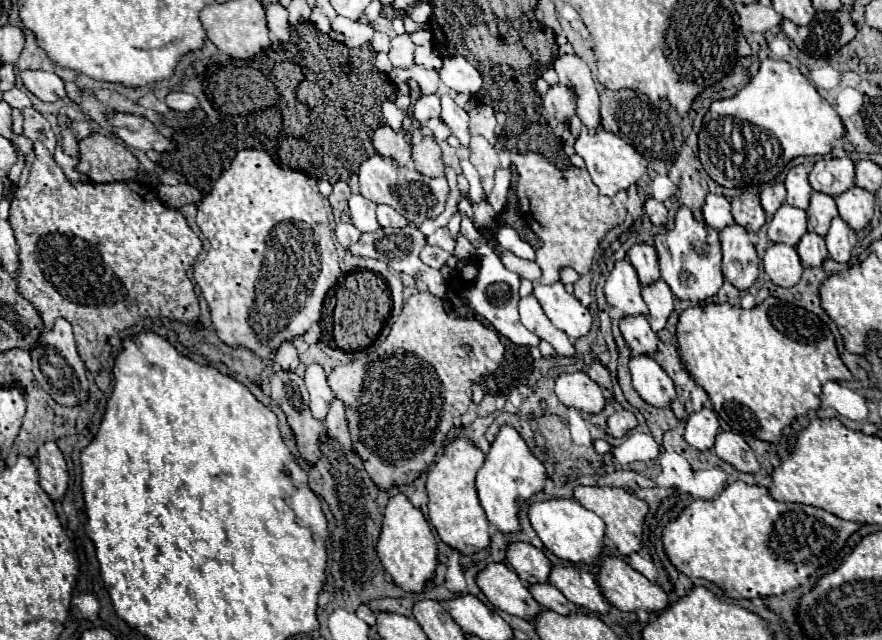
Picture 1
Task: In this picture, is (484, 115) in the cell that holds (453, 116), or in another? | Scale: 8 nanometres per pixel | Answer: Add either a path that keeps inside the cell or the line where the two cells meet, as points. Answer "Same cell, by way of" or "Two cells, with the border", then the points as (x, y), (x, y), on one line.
Two cells, with the border (469, 113), (469, 130), (470, 135), (473, 136)

